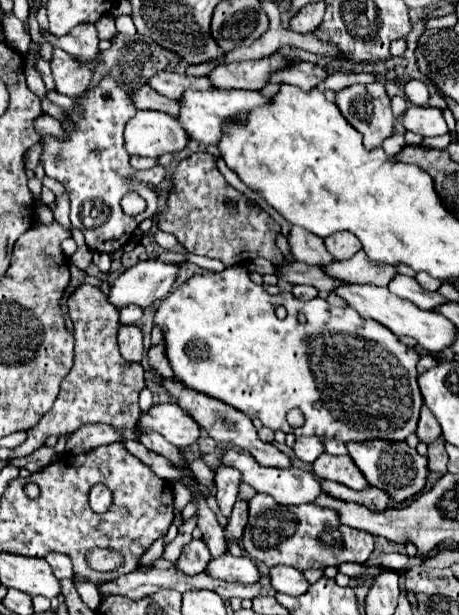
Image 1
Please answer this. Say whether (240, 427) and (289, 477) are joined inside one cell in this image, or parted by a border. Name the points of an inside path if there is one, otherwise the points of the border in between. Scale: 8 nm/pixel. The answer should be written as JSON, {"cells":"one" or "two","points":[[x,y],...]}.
{"cells":"two","points":[[226,447],[233,446],[241,451],[248,451],[256,459],[256,462],[262,466],[274,468],[289,468],[293,466]]}

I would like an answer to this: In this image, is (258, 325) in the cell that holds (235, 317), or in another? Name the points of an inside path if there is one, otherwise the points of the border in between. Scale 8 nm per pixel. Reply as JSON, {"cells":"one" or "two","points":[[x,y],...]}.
{"cells":"one","points":[[241,319]]}

